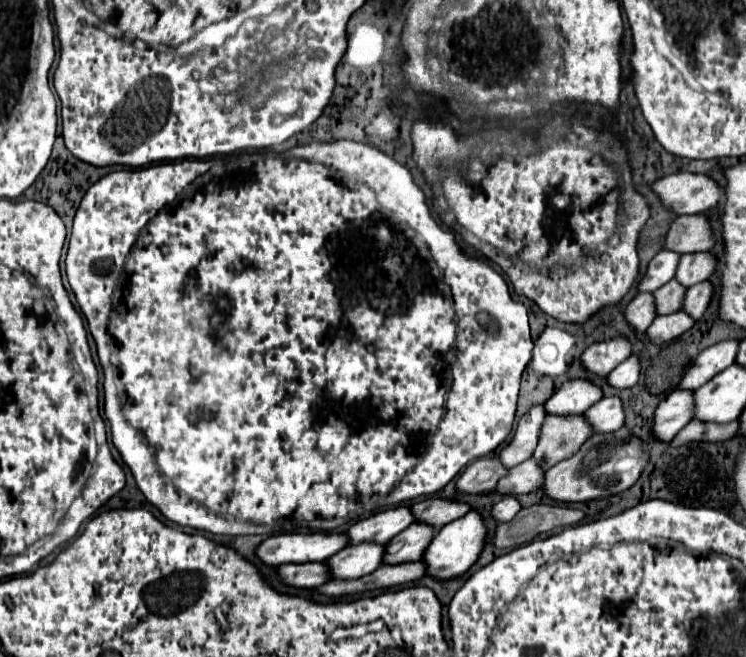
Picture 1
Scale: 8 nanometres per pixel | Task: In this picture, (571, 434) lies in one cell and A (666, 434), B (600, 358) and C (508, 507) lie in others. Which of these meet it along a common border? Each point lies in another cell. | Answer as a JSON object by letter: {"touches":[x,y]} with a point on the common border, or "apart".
{"A":"apart","B":"apart","C":"apart"}

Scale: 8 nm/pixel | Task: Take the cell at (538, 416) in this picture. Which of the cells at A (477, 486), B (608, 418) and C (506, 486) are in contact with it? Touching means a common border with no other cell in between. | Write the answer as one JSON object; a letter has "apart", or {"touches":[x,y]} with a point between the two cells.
{"A":{"touches":[502,462]},"B":"apart","C":{"touches":[521,462]}}

